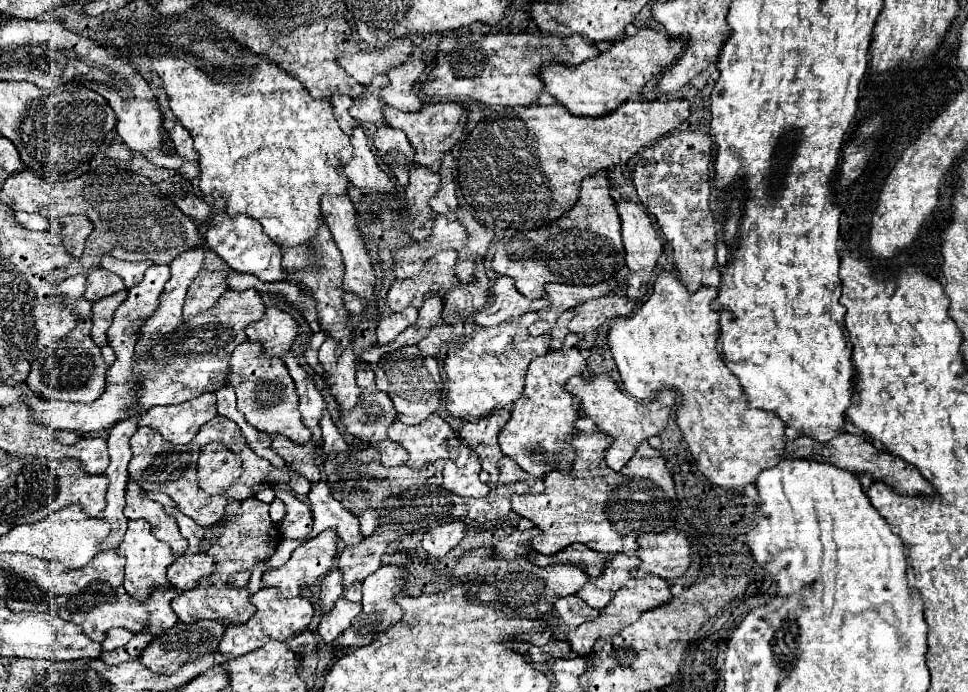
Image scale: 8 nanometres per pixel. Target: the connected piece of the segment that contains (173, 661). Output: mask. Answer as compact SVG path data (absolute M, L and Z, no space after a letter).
M195 621L195 623L175 623L171 631L159 635L153 639L153 643L141 653L141 663L147 665L155 673L173 675L181 665L193 663L197 657L205 653L217 653L219 651L219 639L225 635L225 621Z

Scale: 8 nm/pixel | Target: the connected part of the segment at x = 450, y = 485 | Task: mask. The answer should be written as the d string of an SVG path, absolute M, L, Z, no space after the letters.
M473 457L473 461L467 463L465 467L445 463L443 487L461 497L485 497L489 493L489 487L479 481L479 471L481 463L477 457Z

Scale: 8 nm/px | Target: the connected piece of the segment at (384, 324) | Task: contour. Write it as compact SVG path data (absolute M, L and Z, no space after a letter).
M407 307L401 313L393 313L387 319L381 319L379 327L377 327L377 345L391 343L409 325L415 325L415 321L417 321L417 309L413 309L413 307Z

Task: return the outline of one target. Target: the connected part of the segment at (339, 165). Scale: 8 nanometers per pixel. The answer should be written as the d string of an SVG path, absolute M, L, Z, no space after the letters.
M159 55L153 59L153 69L159 73L163 87L169 95L169 105L171 111L175 113L175 117L181 121L181 125L191 133L191 137L195 139L195 149L199 153L199 167L201 167L201 175L199 175L199 189L203 191L203 197L221 197L225 199L225 213L229 217L235 217L239 213L253 217L255 221L261 223L263 231L271 237L271 241L285 245L285 247L295 247L295 245L305 245L311 243L317 237L317 229L325 223L325 217L321 215L321 197L323 195L347 195L347 179L343 179L343 165L351 159L353 147L349 141L349 135L345 135L335 117L333 117L333 109L331 103L323 103L321 99L313 99L307 89L303 87L303 83L299 83L295 77L291 77L287 71L283 71L281 67L267 63L265 59L259 61L257 67L251 67L251 71L243 71L243 73L227 73L225 77L221 77L219 81L213 81L207 77L207 73L199 71L189 59L179 59L177 55Z

